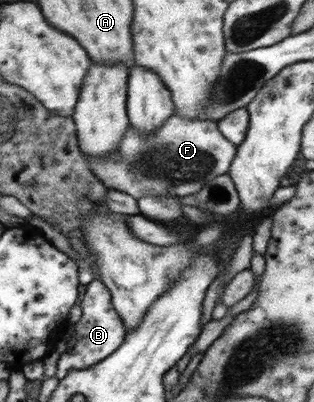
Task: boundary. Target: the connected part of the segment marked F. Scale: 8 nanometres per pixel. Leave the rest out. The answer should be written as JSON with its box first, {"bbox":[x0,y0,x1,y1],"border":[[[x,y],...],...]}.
{"bbox":[90,114,237,200],"border":[[[173,114],[151,135],[141,135],[141,133],[137,133],[137,129],[133,125],[129,125],[121,139],[117,153],[110,159],[102,158],[93,161],[90,169],[108,189],[117,189],[127,193],[130,197],[135,197],[135,200],[139,200],[149,193],[159,196],[184,197],[197,193],[207,181],[227,174],[236,154],[237,146],[221,134],[217,121],[187,119],[187,117]]]}

